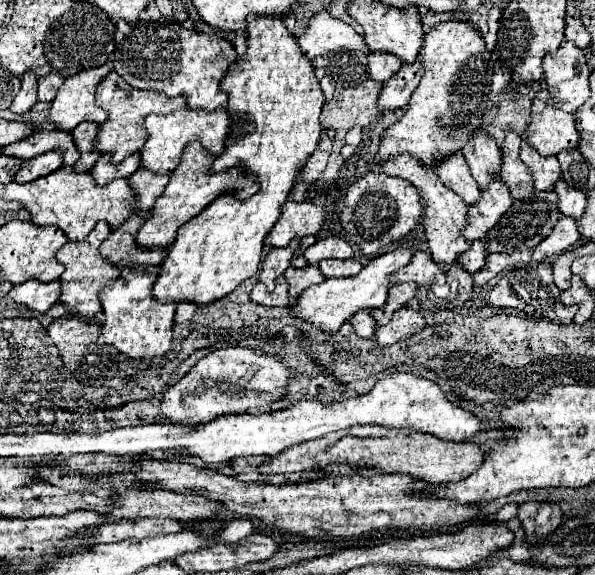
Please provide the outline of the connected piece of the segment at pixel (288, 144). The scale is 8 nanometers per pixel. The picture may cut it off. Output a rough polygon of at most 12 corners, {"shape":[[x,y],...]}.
{"shape":[[248,18],[220,90],[218,196],[170,246],[154,298],[210,304],[250,278],[320,142],[324,96],[280,18]]}

